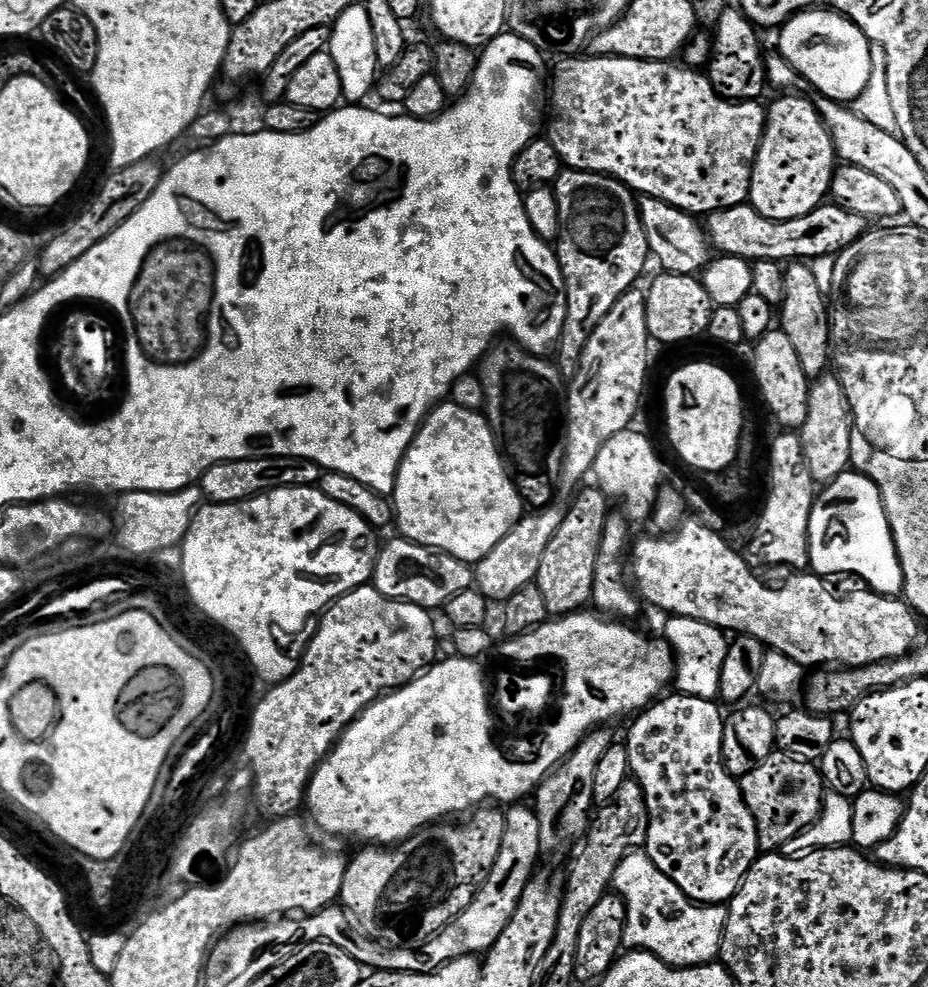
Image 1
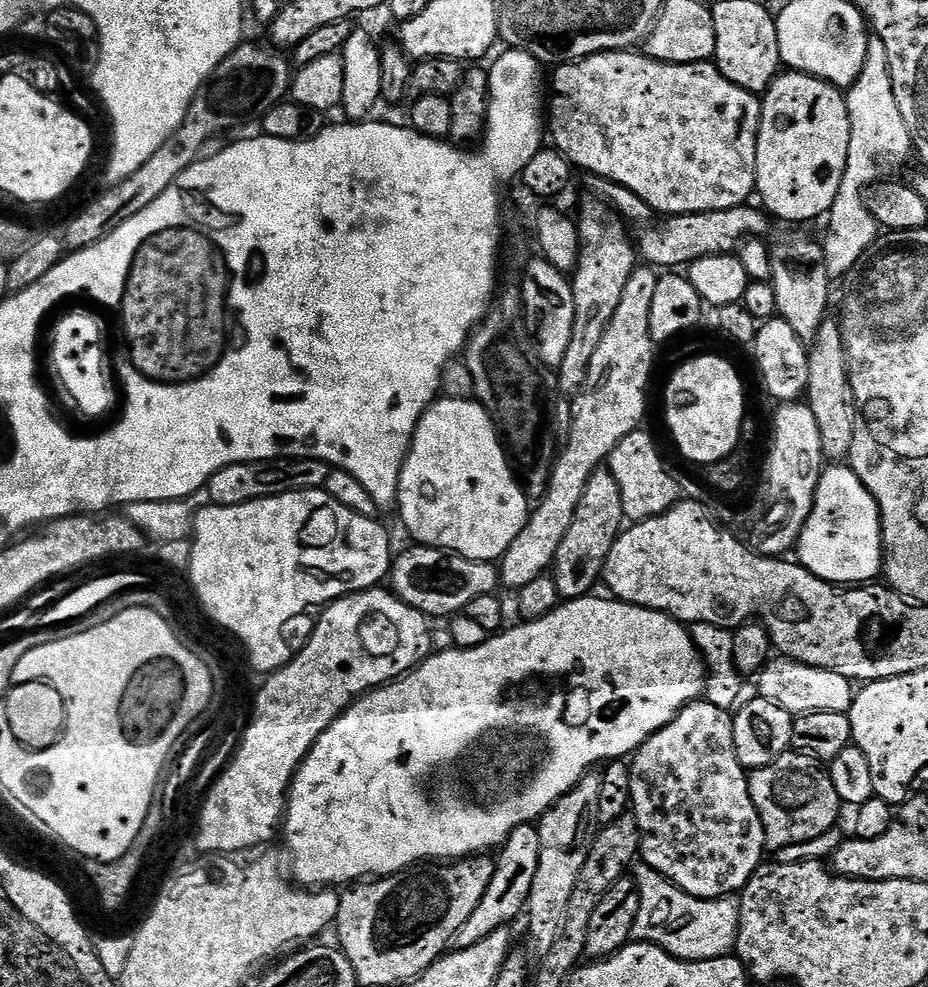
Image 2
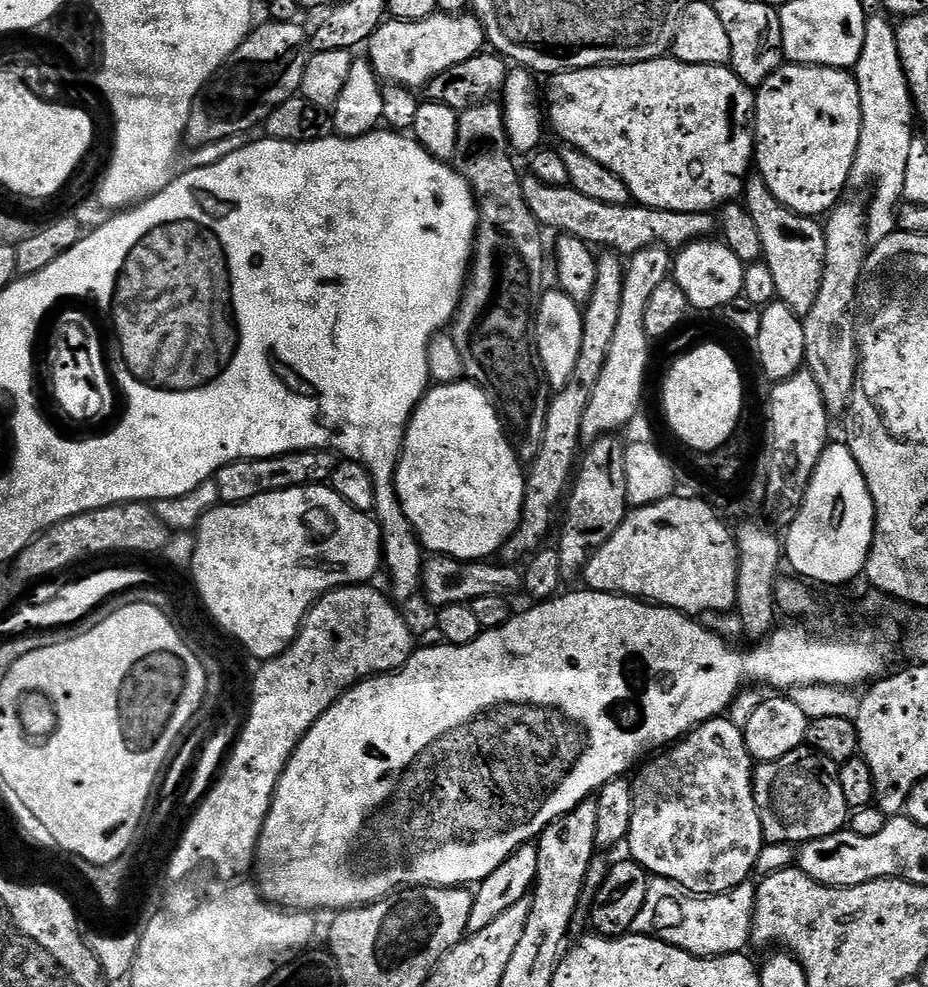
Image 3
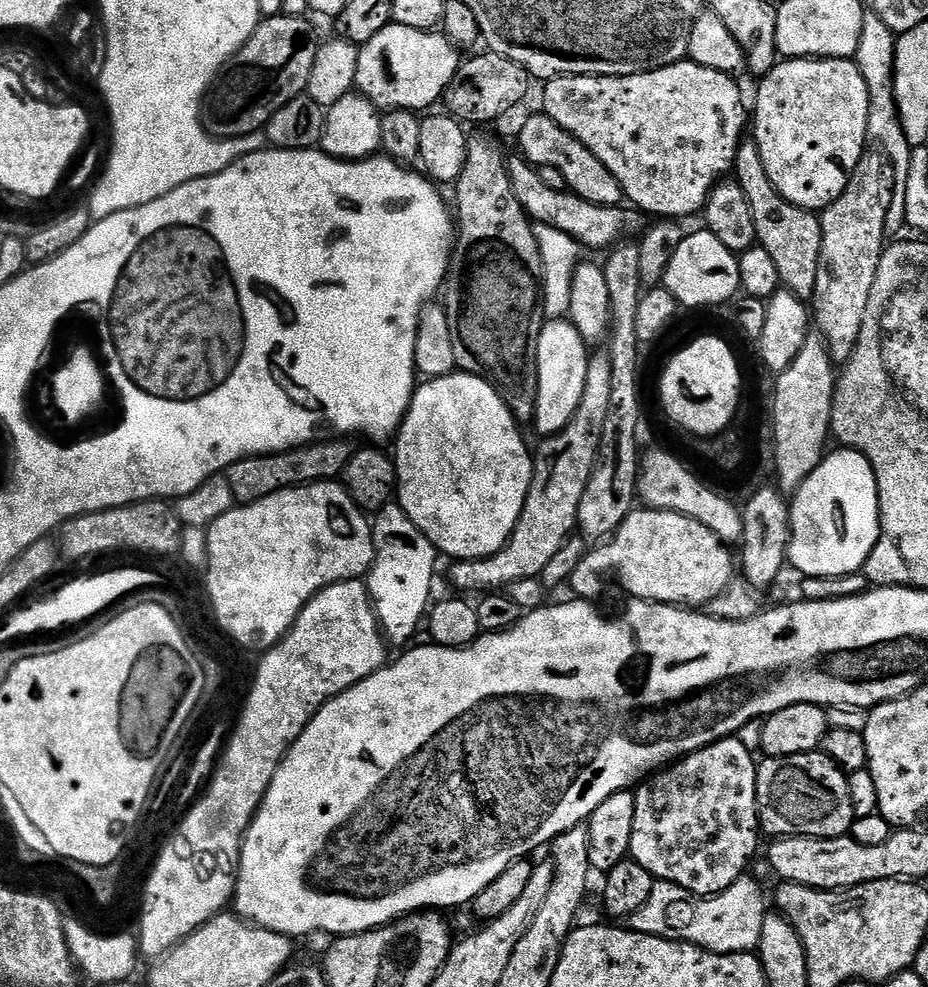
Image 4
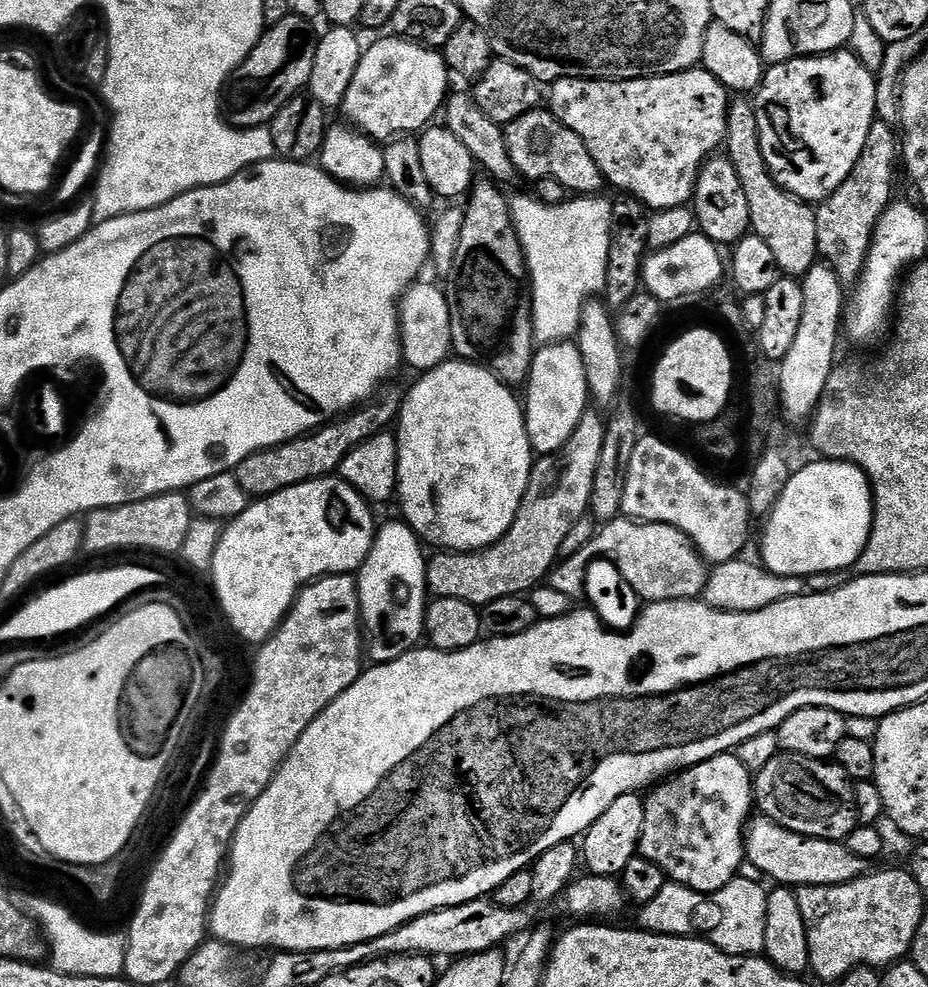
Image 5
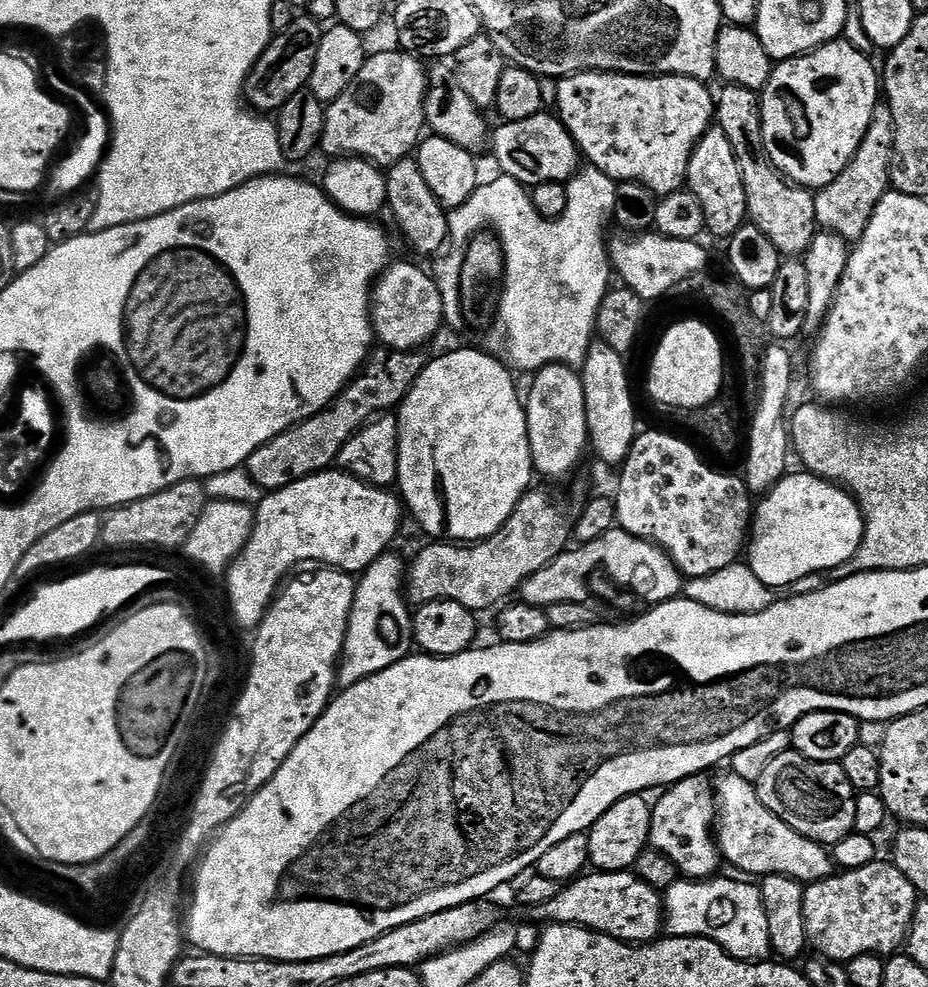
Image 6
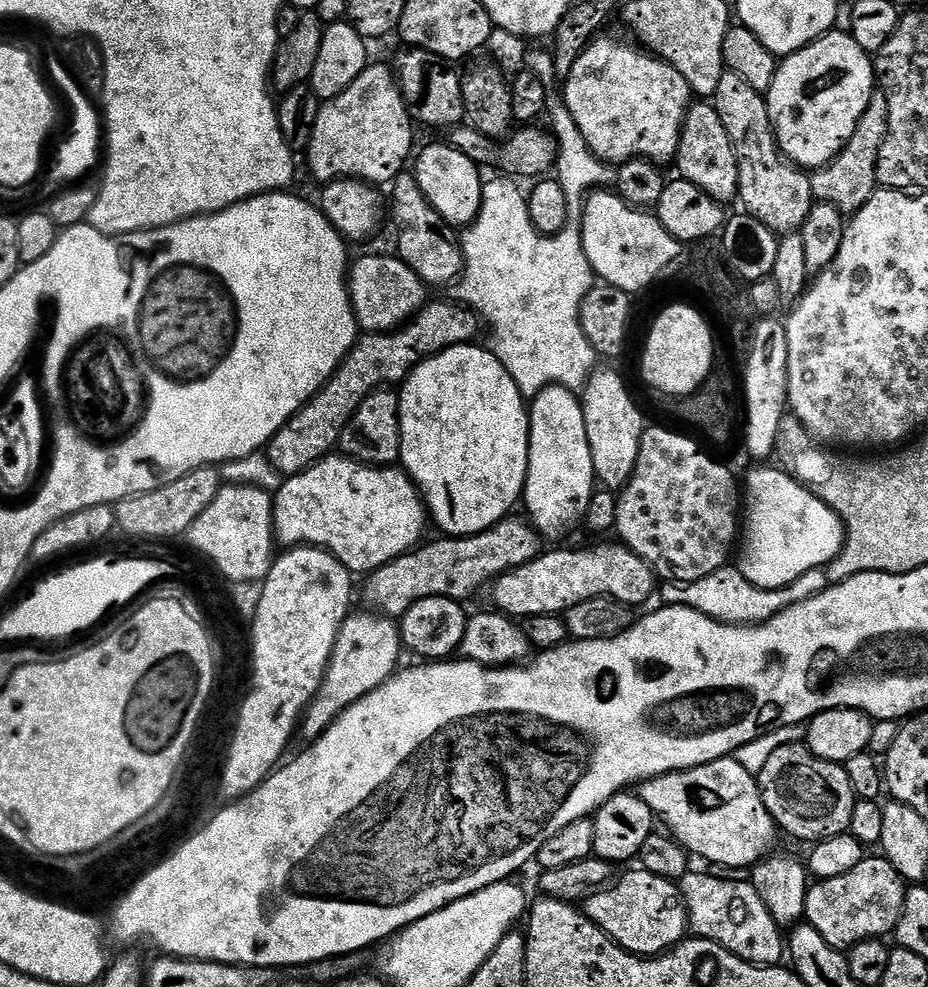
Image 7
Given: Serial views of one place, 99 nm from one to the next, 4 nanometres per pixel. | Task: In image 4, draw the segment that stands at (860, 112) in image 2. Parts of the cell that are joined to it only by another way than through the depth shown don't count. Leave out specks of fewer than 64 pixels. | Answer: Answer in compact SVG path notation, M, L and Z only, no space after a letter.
M871 8L865 9L863 14L862 36L859 38L859 46L856 50L855 61L859 66L859 72L868 86L870 94L870 114L868 115L869 139L879 149L889 156L895 170L894 194L891 196L890 210L886 216L885 237L892 238L905 229L905 206L906 206L906 178L910 165L912 148L906 142L905 134L902 133L900 118L897 114L896 99L893 96L893 52L896 49L895 33L891 32L885 23L876 15Z

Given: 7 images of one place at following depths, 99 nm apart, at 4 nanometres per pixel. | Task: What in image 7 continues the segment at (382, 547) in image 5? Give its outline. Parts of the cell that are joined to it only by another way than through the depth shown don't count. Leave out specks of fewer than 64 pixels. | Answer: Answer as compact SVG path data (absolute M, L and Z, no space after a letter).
M360 610L357 616L356 613L347 616L340 628L332 657L328 660L324 680L302 720L302 732L308 735L307 739L317 740L349 706L387 682L397 671L400 652L402 641L395 619L371 610Z

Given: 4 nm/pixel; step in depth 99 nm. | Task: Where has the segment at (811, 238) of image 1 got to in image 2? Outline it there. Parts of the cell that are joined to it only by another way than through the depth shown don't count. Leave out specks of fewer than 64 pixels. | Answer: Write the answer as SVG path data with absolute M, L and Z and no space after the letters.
M752 207L691 212L661 219L661 224L649 223L639 229L640 237L637 235L634 240L639 259L645 265L657 270L680 270L695 260L735 253L745 240L769 235L767 233L769 213L759 207L756 207L757 209Z

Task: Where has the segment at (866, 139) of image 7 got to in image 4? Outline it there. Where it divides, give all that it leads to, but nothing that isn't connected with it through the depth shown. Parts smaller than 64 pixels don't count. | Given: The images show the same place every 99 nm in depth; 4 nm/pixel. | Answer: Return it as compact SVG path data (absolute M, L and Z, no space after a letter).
M880 150L873 151L865 151L850 174L846 190L819 213L822 242L814 293L814 328L820 331L818 336L828 355L840 366L850 358L864 317L870 312L868 303L880 272L880 259L884 256L886 216L894 194L892 160Z

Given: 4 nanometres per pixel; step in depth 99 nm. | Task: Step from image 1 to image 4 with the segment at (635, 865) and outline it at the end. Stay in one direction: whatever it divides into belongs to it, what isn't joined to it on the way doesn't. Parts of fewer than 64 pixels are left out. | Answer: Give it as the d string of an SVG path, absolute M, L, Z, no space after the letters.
M741 878L731 884L717 896L698 897L677 884L657 882L650 898L630 917L631 931L647 936L660 936L663 940L675 940L694 944L697 948L706 948L710 952L721 954L752 954L760 947L760 938L764 935L764 892L760 889L761 881L756 878Z

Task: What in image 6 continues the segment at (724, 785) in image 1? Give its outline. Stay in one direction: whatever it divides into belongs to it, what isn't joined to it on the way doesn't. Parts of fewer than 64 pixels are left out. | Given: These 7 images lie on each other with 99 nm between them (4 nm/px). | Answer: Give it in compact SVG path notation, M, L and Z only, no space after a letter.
M703 775L688 776L679 780L677 784L671 785L667 790L659 793L660 801L652 804L652 821L650 822L650 834L648 843L657 848L670 862L674 862L676 869L680 871L681 877L689 880L706 880L717 875L716 867L722 864L719 848L716 846L714 835L714 821L716 818L716 798L711 783L704 781Z

